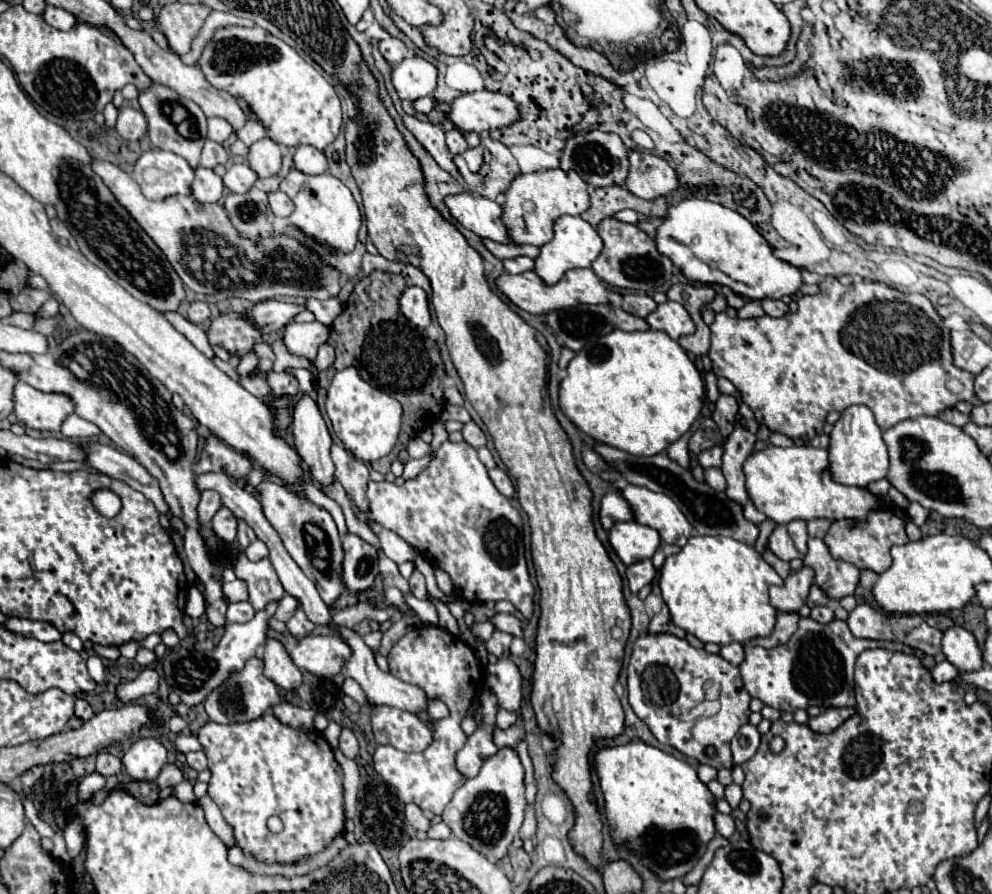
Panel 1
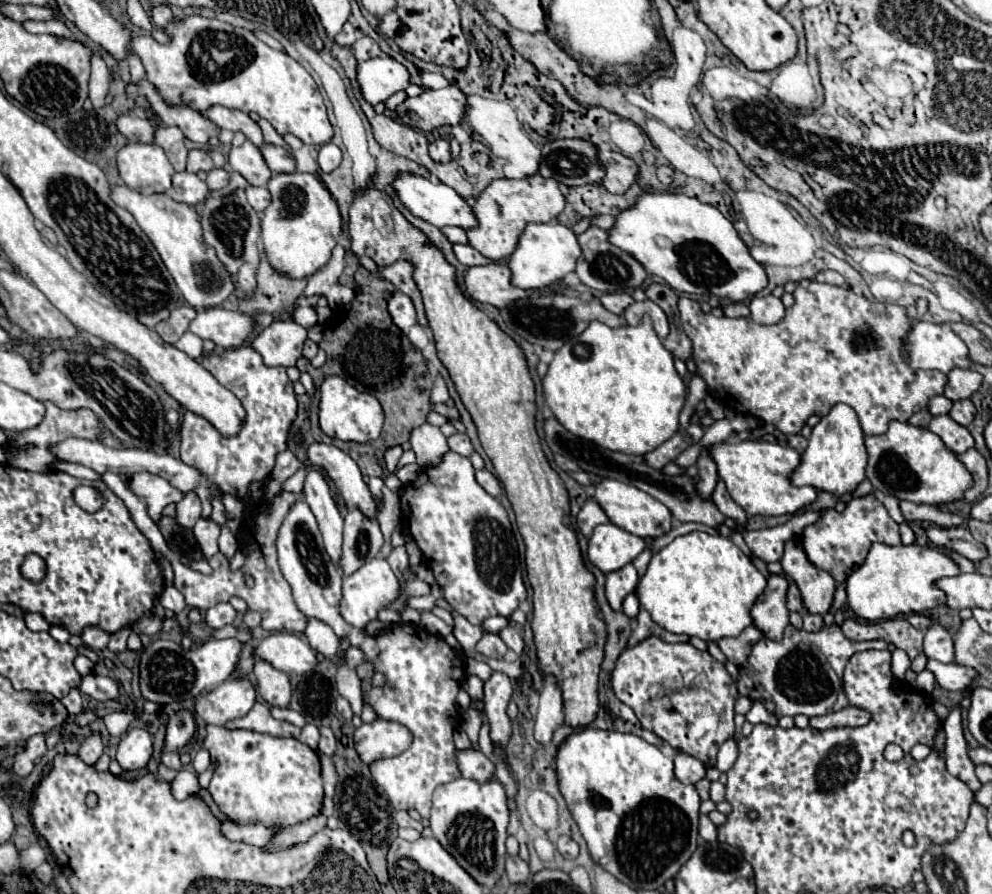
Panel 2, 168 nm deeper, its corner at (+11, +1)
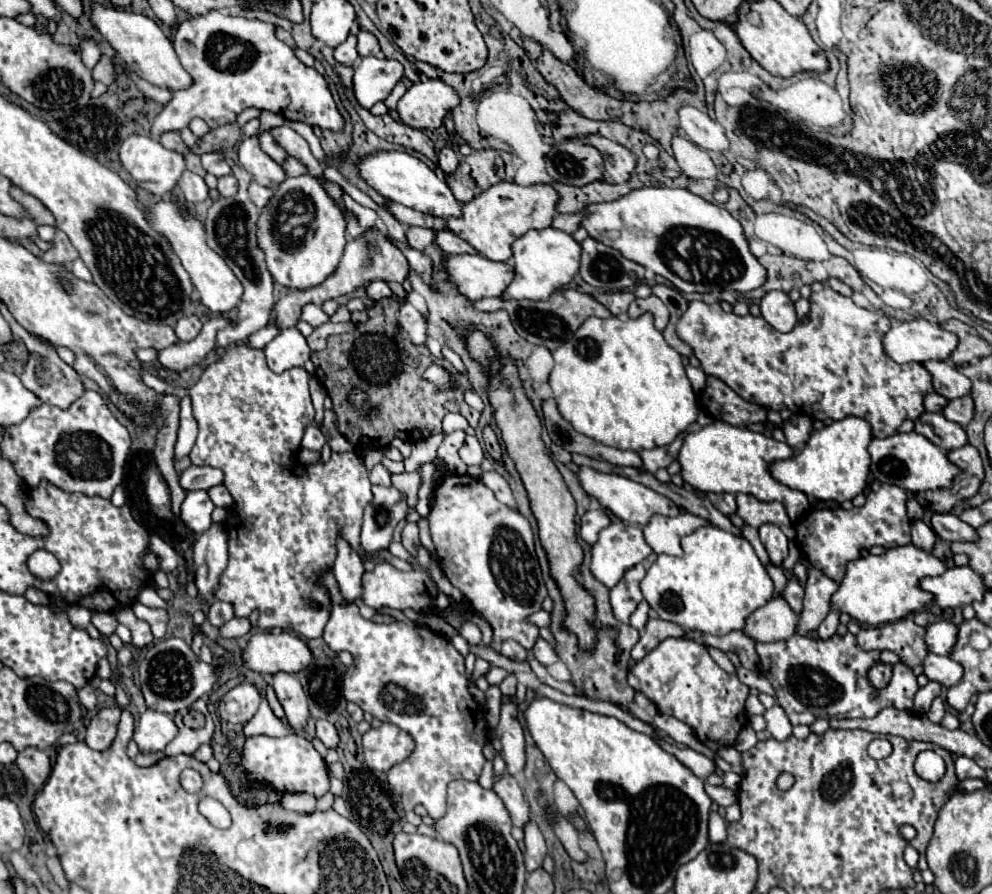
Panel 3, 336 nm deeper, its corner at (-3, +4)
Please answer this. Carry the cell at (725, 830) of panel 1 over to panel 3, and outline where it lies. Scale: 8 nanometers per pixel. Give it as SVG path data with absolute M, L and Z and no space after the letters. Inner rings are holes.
M709 814L709 840L715 844L723 844L727 838L727 822L717 814Z

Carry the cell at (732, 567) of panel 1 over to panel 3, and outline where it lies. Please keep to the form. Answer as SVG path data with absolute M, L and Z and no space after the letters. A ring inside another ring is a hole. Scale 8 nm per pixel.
M703 526L683 536L681 546L683 546L683 556L659 554L641 582L643 598L657 612L661 620L679 624L683 630L699 630L713 636L723 636L727 632L741 630L745 618L771 600L773 580L769 578L765 566L759 562L757 554L753 552L751 544L745 538L737 538L731 532L725 532L715 526Z

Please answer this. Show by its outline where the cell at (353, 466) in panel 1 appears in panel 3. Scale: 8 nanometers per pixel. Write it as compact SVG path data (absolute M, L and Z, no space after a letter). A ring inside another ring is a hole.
M307 426L307 428L305 428L305 434L303 434L301 446L303 446L303 448L309 448L309 450L321 450L323 444L325 444L323 432L321 432L319 428L315 428L315 426Z

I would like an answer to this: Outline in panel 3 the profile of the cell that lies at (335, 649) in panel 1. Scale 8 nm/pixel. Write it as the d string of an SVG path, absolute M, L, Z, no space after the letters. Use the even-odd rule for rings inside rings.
M257 632L249 638L241 652L243 666L259 674L275 672L299 672L313 662L313 654L307 644L289 632Z

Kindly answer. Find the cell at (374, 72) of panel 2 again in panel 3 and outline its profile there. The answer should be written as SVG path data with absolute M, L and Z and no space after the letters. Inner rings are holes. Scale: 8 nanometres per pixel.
M367 56L355 68L353 94L359 106L369 110L375 102L385 100L401 78L403 66L397 60Z

